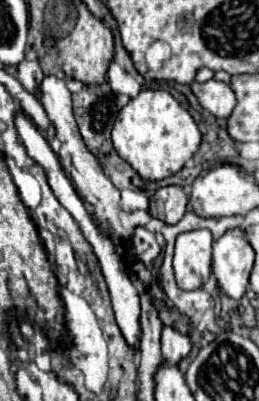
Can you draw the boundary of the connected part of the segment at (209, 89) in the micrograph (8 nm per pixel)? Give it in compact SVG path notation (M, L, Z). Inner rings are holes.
M211 79L211 81L205 81L205 83L195 83L191 89L197 95L199 103L207 111L211 111L215 117L229 119L229 115L233 113L235 105L237 105L237 97L235 97L229 83Z

